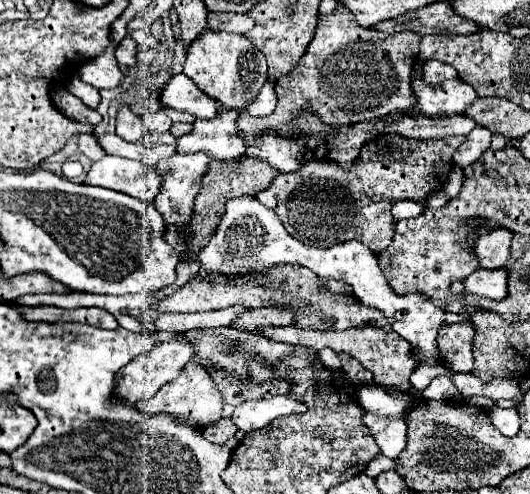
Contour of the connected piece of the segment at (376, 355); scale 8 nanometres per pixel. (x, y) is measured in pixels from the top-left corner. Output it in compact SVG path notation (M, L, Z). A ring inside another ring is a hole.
M285 326L285 328L263 328L257 332L263 332L263 336L267 336L269 340L275 340L275 342L301 344L301 346L311 346L315 350L329 346L335 352L347 352L353 358L357 358L361 362L361 366L365 366L367 370L373 372L375 384L385 386L385 388L393 388L399 392L411 390L409 378L411 378L413 370L419 366L419 360L413 354L413 346L393 330L385 332L383 328L365 326L365 328L347 328L343 332L319 332L319 330L301 330L301 328Z

